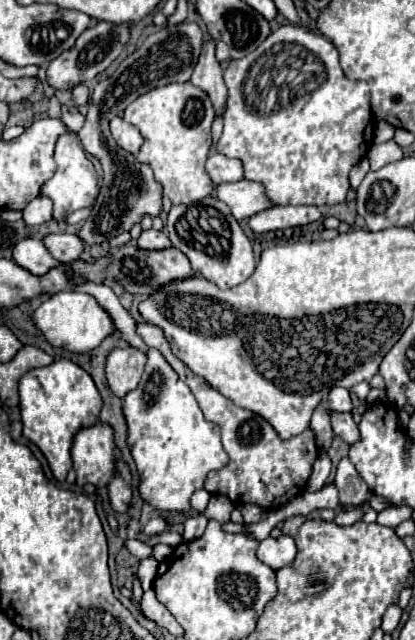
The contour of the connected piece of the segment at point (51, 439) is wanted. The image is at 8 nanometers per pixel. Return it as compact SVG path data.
M61 358L49 366L25 372L19 380L19 396L23 436L43 452L53 476L63 482L71 470L71 442L75 432L99 418L101 396L95 382L83 368Z

